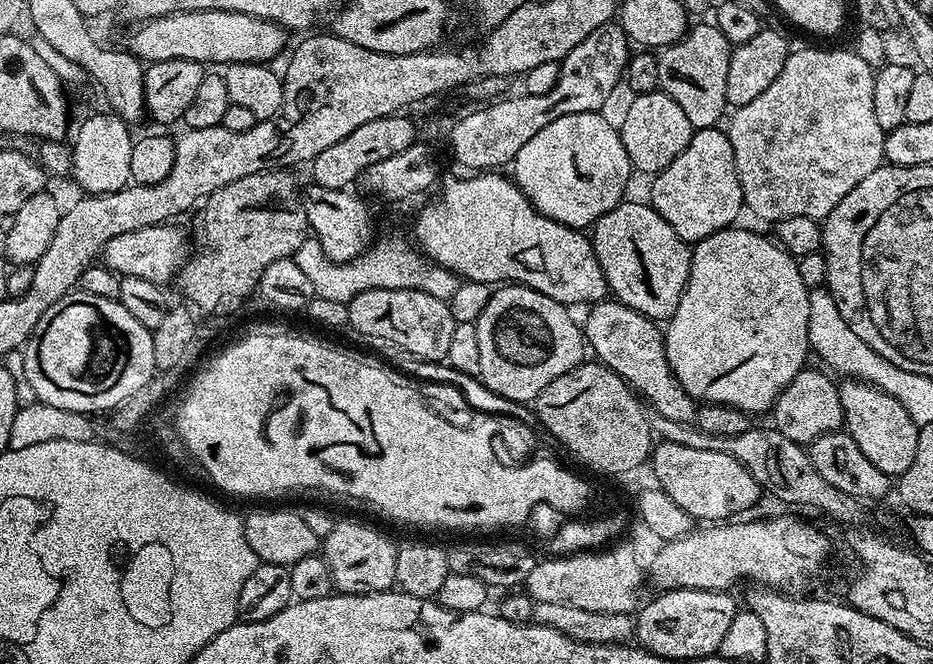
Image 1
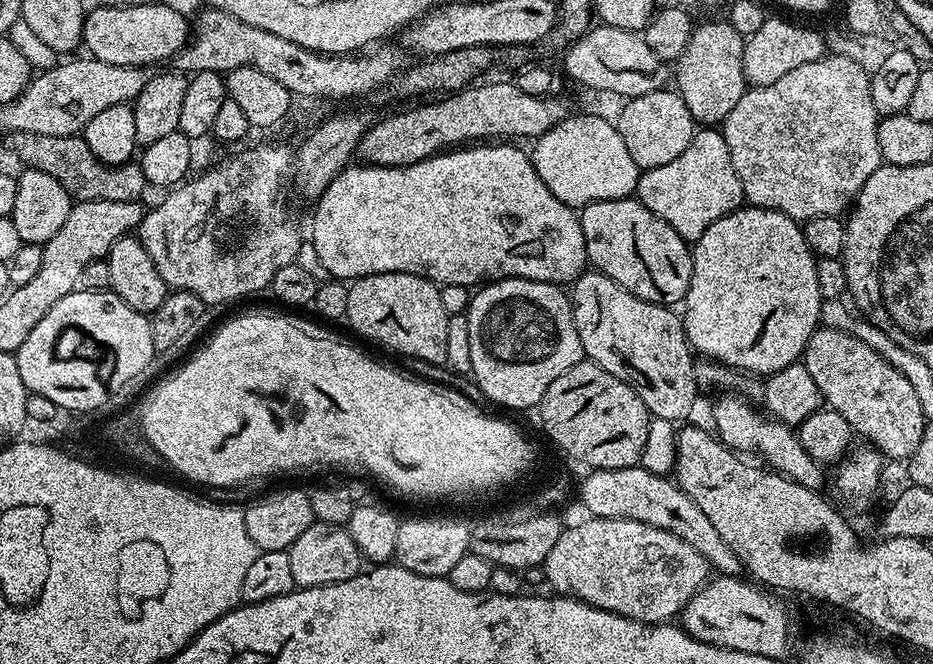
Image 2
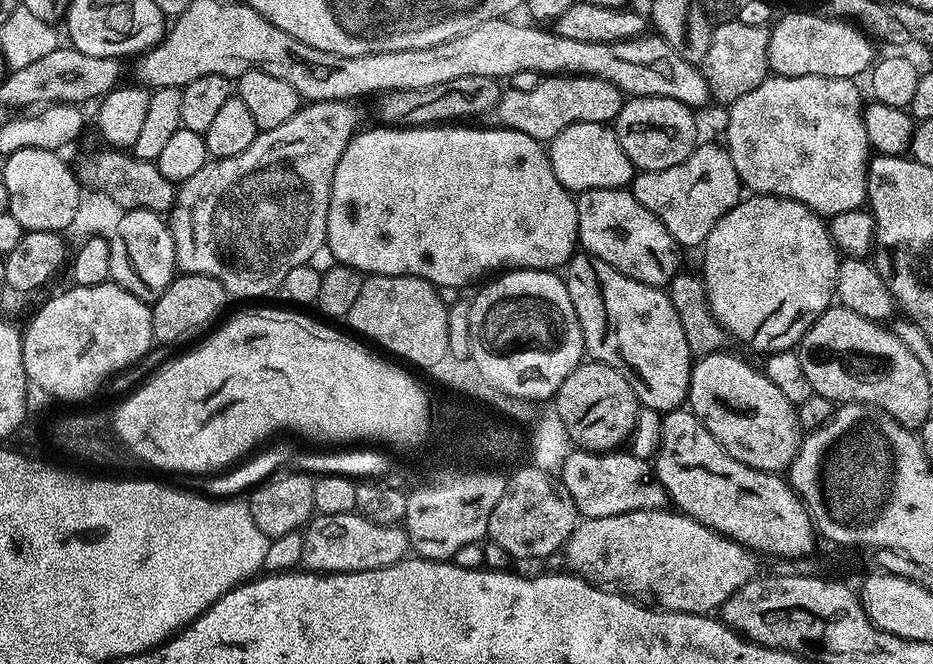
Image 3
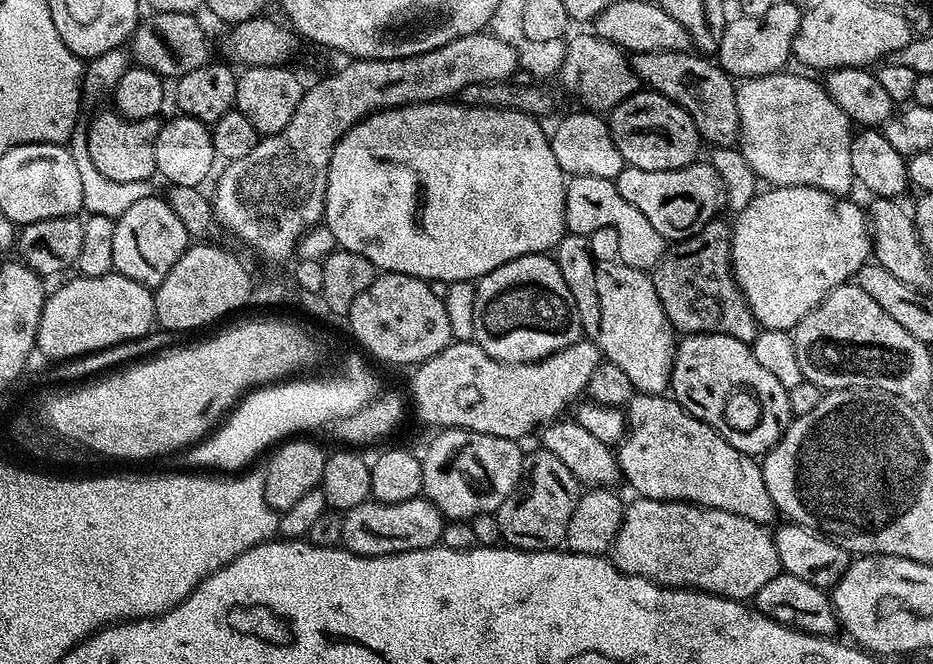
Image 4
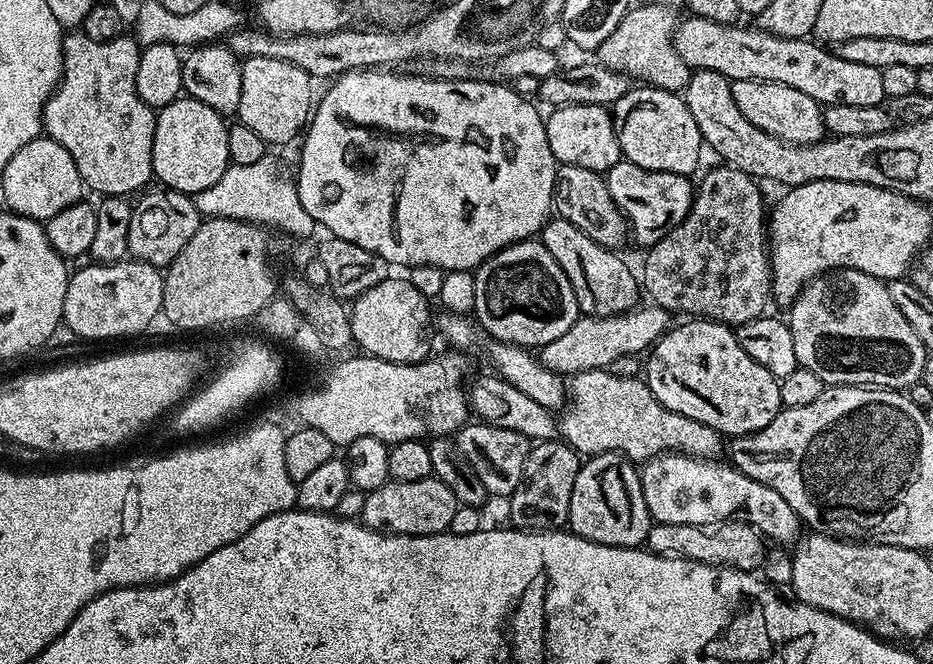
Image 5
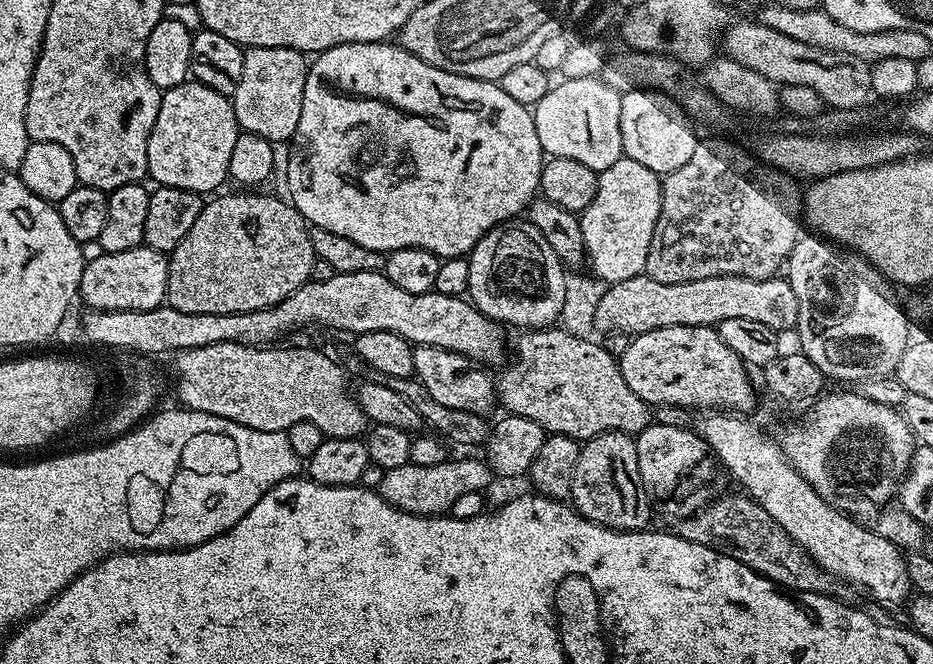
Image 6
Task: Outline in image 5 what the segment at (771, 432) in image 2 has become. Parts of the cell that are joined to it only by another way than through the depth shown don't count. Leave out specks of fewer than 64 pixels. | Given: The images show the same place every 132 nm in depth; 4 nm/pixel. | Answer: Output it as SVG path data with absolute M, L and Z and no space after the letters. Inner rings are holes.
M703 318L684 323L688 324L669 327L647 353L646 383L654 398L671 412L686 414L686 418L710 426L724 438L749 436L762 426L770 426L782 407L776 376L738 346L729 325Z

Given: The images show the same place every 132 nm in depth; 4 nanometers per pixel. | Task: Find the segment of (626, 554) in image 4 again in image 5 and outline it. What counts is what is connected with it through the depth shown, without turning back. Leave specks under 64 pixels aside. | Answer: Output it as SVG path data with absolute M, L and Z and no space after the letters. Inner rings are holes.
M738 519L701 528L689 524L653 523L646 544L651 551L662 556L681 556L703 564L718 564L721 568L739 568L742 572L759 569L766 555L766 544L760 533Z

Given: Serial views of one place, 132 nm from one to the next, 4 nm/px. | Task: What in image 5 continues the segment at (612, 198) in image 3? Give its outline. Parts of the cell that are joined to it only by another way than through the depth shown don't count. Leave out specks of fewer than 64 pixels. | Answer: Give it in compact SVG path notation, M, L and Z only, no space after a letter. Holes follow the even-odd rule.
M560 164L554 178L554 194L552 195L554 212L559 219L574 222L582 234L594 238L603 248L620 250L630 236L628 221L620 207L610 198L607 179L594 170L586 170L586 166L570 166Z

